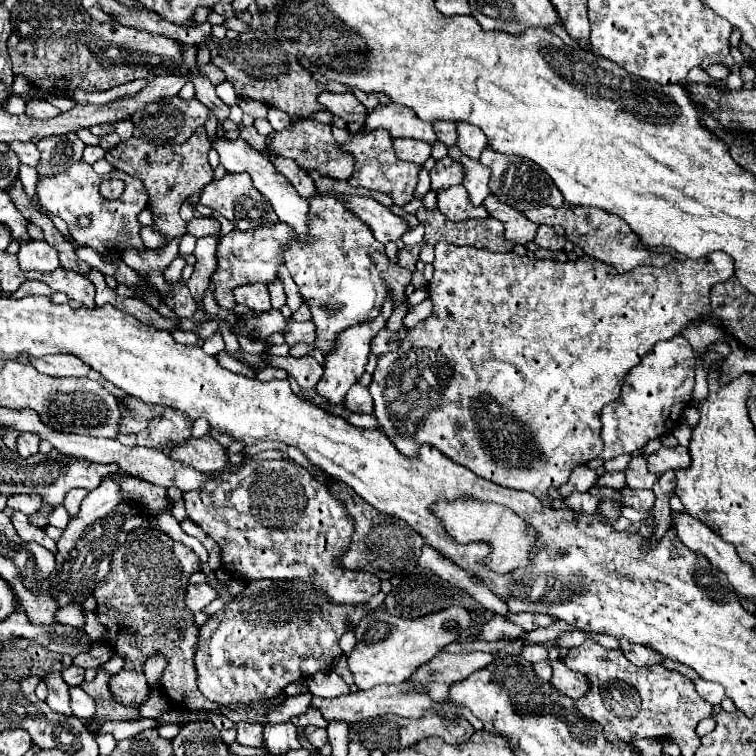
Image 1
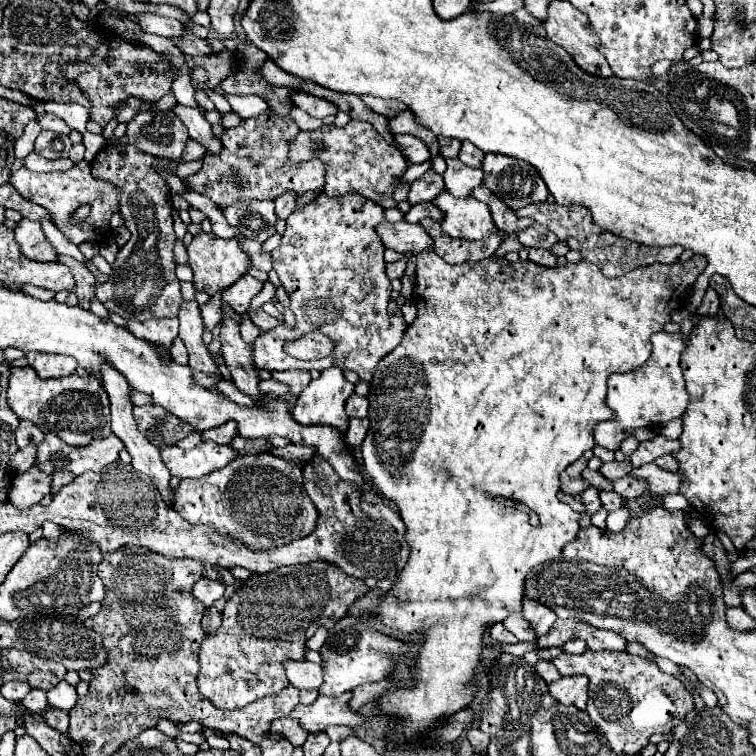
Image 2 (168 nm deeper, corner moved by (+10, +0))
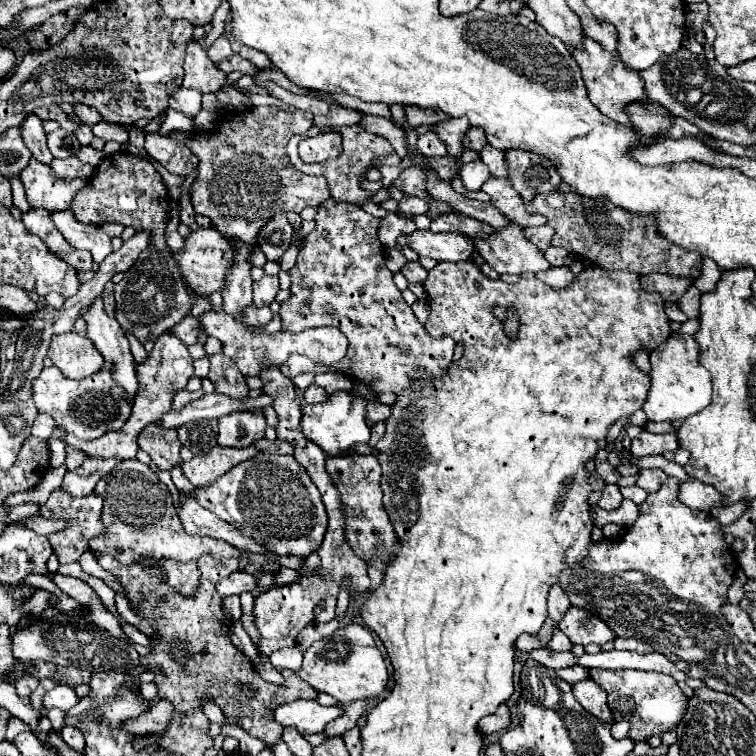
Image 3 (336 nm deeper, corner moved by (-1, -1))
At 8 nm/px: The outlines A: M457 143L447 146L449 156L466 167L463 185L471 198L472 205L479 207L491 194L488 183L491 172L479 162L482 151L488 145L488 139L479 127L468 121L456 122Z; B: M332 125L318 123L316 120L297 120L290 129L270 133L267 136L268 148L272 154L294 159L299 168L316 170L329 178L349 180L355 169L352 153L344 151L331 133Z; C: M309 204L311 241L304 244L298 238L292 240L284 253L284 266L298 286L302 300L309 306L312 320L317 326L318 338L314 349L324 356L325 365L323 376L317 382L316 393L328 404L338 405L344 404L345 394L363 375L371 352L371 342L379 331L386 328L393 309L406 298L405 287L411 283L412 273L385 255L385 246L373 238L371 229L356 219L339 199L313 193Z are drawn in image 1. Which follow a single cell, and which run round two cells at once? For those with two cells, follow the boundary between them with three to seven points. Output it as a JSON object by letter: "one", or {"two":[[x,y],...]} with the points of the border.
{"A":{"two":[[457,144],[458,148],[465,155],[478,160]]},"B":"one","C":{"two":[[394,307],[388,297],[374,317],[341,330],[335,336],[332,348],[323,355]]}}

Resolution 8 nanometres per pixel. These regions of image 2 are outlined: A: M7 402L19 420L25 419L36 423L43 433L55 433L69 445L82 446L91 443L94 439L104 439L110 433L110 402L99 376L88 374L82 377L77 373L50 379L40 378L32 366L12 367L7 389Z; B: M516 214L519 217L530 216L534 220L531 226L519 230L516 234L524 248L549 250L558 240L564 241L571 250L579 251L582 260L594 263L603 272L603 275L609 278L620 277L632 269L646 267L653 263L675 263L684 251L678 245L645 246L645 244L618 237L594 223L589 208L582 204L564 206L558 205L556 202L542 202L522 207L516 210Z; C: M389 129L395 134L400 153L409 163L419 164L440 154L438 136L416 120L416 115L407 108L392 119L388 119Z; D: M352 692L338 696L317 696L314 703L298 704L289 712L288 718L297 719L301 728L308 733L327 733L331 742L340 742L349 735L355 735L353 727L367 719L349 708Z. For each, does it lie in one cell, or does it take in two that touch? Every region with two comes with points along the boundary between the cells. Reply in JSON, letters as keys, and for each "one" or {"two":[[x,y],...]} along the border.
{"A":"one","B":{"two":[[534,222],[536,221],[546,226],[557,240]]},"C":{"two":[[395,134],[408,133],[415,135],[426,146],[431,156]]},"D":{"two":[[351,728],[344,724],[330,724],[324,731]]}}

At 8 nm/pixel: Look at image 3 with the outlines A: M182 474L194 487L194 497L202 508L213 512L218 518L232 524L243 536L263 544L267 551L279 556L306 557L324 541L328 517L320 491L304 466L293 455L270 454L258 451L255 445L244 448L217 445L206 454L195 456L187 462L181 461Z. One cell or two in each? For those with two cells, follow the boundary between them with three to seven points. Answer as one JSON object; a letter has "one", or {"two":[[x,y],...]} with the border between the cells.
{"A":{"two":[[258,453],[249,459],[237,463],[210,483],[195,487]]}}

